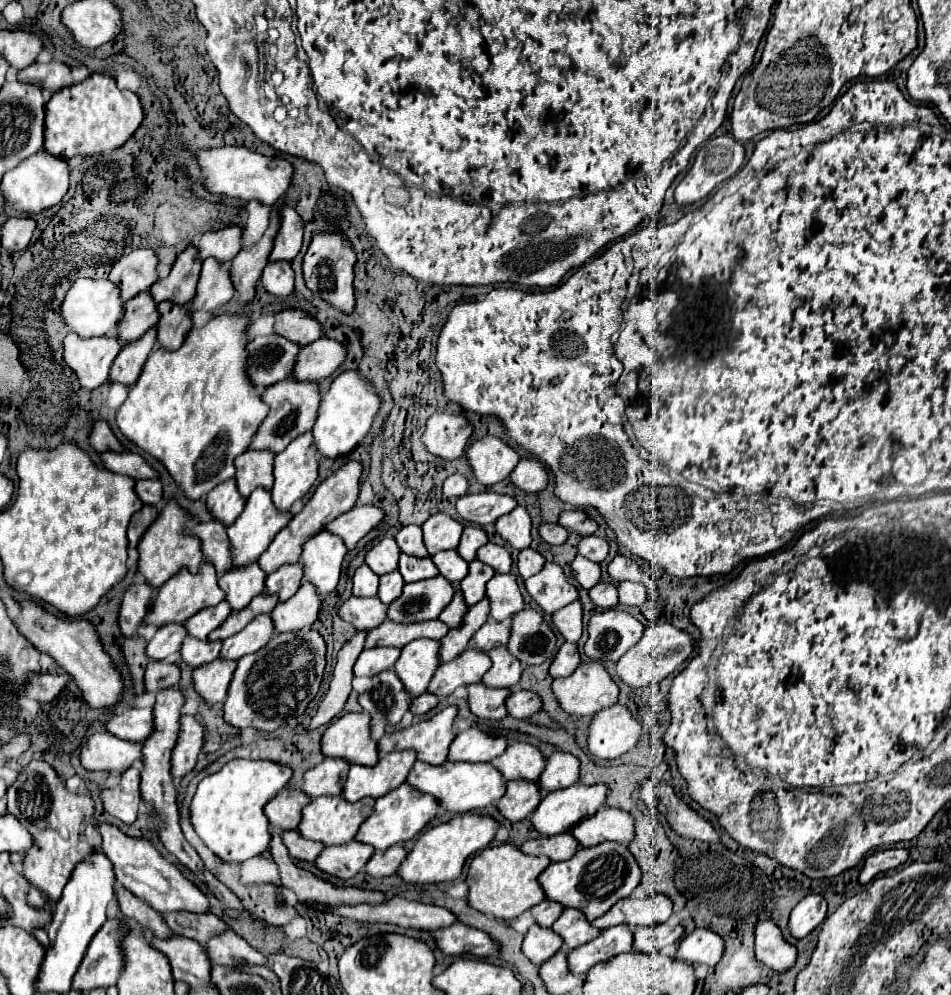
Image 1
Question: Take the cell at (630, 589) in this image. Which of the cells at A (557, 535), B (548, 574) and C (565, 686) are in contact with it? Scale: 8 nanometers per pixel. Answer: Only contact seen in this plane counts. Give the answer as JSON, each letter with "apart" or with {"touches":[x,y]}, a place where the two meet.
{"A":"apart","B":"apart","C":"apart"}

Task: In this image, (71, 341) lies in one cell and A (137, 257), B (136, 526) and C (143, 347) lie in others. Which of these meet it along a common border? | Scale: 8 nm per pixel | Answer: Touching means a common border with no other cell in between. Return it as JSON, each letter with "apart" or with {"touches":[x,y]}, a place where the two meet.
{"A":"apart","B":"apart","C":{"touches":[113,361]}}

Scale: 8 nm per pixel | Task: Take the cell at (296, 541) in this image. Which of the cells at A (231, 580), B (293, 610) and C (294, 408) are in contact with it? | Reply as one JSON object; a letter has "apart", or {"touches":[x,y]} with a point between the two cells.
{"A":{"touches":[261,568]},"B":"apart","C":"apart"}

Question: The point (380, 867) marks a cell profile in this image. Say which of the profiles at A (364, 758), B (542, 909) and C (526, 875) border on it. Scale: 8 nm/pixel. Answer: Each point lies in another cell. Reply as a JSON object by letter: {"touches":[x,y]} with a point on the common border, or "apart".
{"A":"apart","B":"apart","C":"apart"}

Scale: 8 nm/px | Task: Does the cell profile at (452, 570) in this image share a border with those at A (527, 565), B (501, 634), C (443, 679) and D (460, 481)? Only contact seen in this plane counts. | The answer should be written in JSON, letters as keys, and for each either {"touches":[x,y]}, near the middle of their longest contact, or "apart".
{"A":"apart","B":"apart","C":"apart","D":"apart"}

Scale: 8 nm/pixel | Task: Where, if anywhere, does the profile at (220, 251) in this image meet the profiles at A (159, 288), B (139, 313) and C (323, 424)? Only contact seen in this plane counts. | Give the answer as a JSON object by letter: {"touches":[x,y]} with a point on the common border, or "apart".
{"A":{"touches":[198,252]},"B":"apart","C":"apart"}

